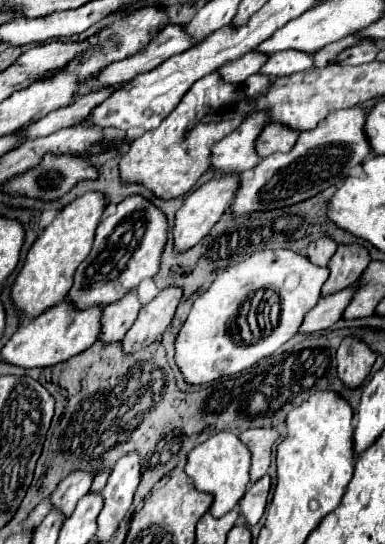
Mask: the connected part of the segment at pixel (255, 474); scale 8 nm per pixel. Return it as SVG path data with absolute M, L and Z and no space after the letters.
M248 429L240 435L240 441L252 453L250 483L254 483L266 475L268 465L270 465L270 449L276 439L278 439L278 431L274 431L274 429Z

